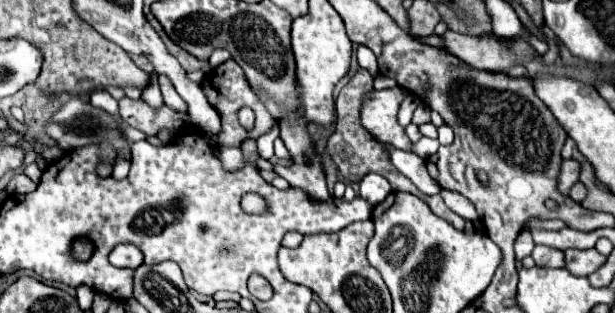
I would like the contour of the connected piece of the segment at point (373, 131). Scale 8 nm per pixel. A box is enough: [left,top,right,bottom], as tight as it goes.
[360,87,412,151]

